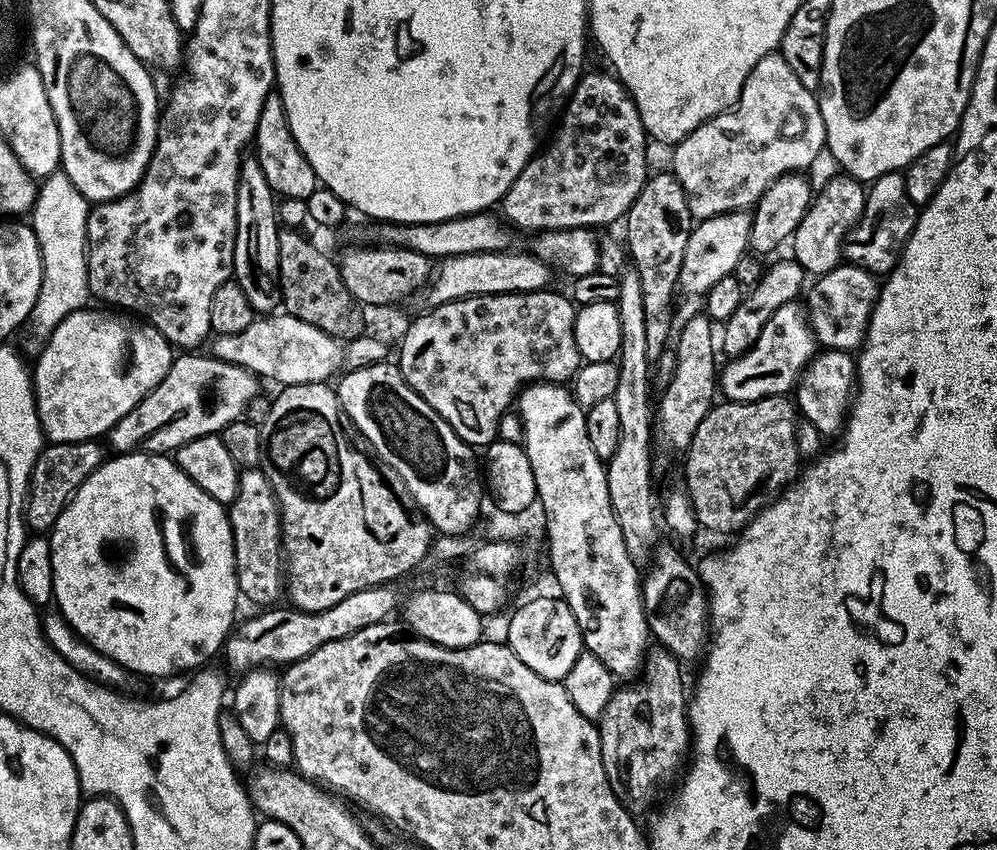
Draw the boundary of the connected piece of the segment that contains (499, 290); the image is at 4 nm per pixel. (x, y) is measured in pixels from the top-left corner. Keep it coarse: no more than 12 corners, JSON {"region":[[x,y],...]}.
{"region":[[531,251],[445,256],[429,305],[542,292],[554,275]]}

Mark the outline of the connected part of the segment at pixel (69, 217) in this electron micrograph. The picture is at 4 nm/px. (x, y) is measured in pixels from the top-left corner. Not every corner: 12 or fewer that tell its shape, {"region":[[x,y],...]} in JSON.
{"region":[[59,168],[30,226],[42,286],[23,353],[85,307],[90,202]]}

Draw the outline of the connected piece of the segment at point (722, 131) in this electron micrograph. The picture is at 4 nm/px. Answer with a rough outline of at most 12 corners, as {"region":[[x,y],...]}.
{"region":[[779,51],[671,149],[697,221],[755,206],[825,151]]}

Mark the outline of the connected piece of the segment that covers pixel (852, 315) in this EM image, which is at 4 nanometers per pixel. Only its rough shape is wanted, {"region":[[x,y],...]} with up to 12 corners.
{"region":[[842,262],[807,293],[825,349],[855,353],[880,297],[877,277]]}

